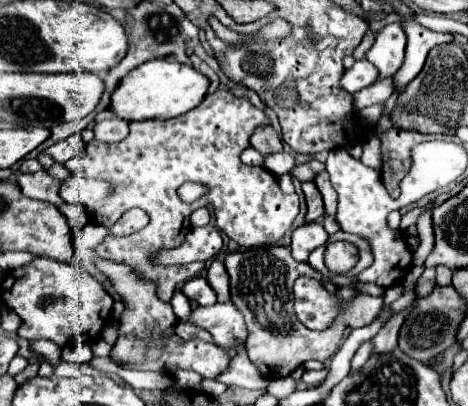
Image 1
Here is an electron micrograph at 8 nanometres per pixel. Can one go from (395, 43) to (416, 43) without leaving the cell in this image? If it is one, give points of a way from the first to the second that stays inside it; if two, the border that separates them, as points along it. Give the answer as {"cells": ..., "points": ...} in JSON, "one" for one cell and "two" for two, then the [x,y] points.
{"cells":"two","points":[[394,76],[404,63],[406,53],[407,36],[403,26]]}

